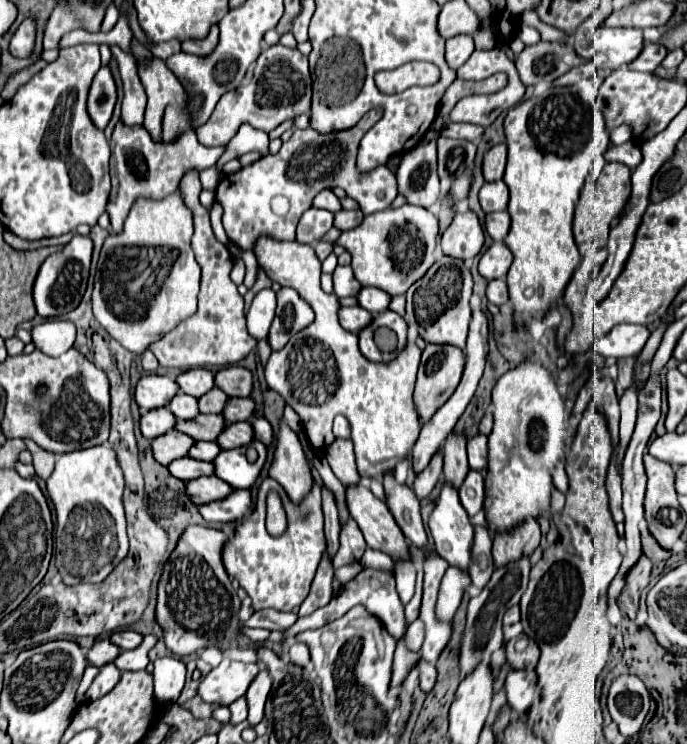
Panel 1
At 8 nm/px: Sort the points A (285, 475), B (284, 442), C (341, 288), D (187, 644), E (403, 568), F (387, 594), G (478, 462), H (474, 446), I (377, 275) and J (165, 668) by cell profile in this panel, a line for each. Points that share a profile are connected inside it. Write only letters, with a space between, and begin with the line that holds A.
A B
C
D
E
F
G H
I
J

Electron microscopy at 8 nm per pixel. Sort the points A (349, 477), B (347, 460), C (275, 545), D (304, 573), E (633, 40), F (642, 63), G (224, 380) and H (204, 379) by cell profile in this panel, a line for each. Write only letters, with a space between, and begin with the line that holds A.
A B
C D
E
F
G
H

